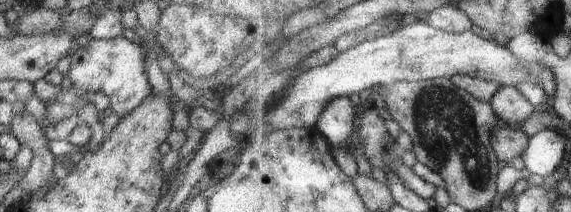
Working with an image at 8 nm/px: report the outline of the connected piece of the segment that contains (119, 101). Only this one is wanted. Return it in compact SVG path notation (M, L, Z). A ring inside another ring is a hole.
M87 36L77 47L70 53L68 62L70 70L68 75L73 84L85 92L97 91L104 93L109 97L110 111L115 111L120 119L128 116L144 99L152 95L152 87L145 73L145 49L143 44L136 44L127 40L124 36L117 36L113 39L98 40Z

